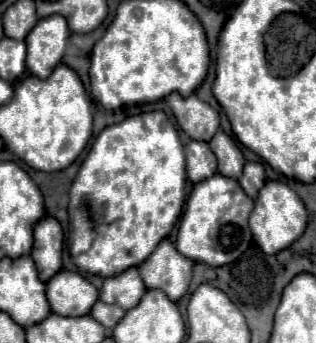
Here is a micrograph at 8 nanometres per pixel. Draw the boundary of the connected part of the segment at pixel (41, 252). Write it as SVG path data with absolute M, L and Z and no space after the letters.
M44 216L34 226L34 246L32 246L32 260L36 262L40 280L46 282L62 268L62 226L56 218Z

